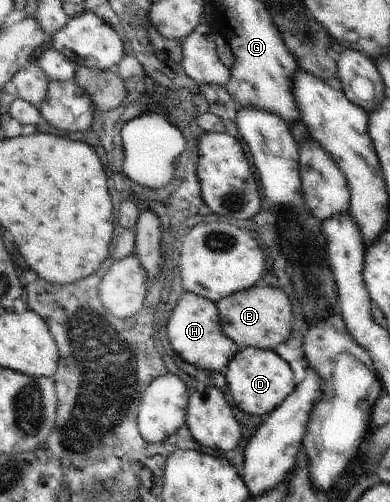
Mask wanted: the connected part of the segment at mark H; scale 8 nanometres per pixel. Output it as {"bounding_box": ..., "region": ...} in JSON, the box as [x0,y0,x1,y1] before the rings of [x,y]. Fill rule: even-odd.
{"bounding_box":[167,291,241,370],"region":[[[184,291],[178,298],[176,307],[172,311],[167,326],[169,342],[173,351],[184,361],[203,370],[222,370],[231,363],[231,360],[241,351],[222,329],[216,303],[191,291]]]}

